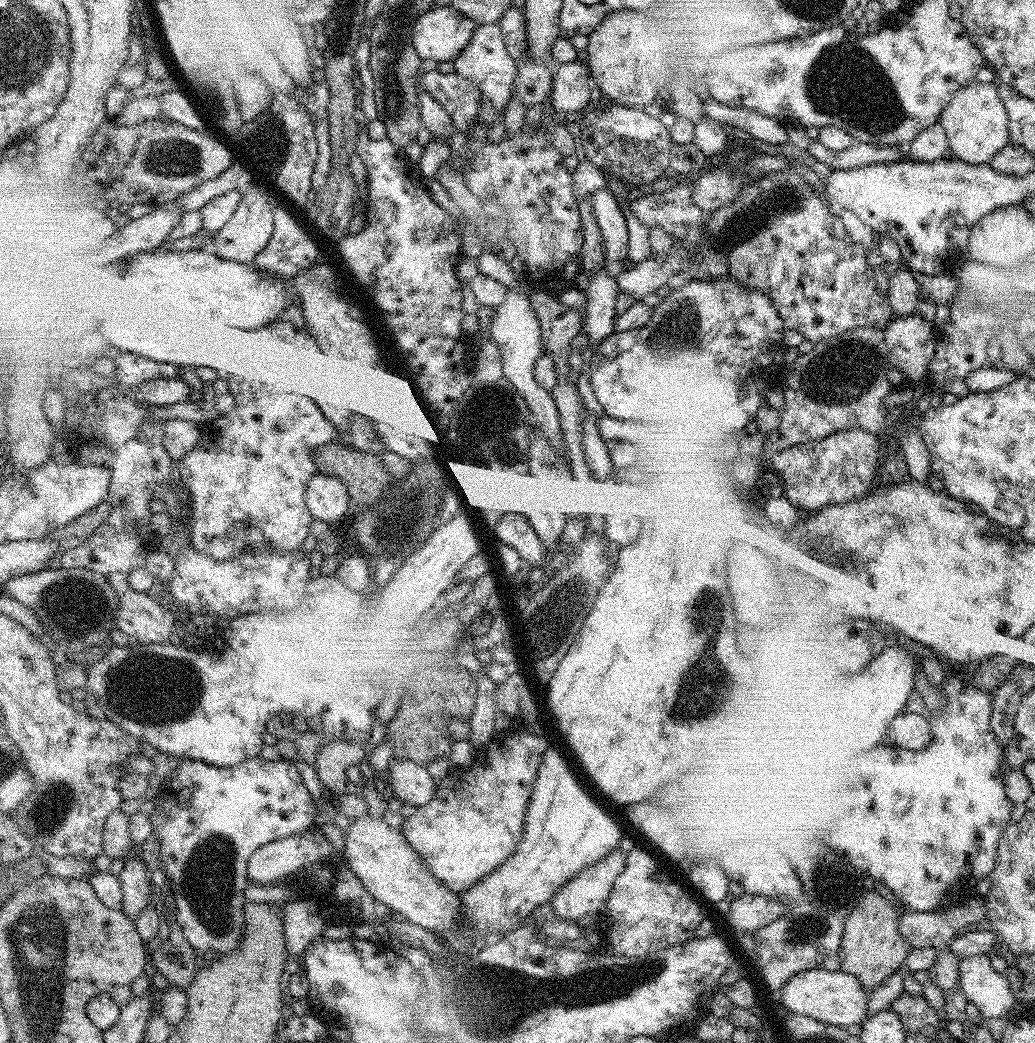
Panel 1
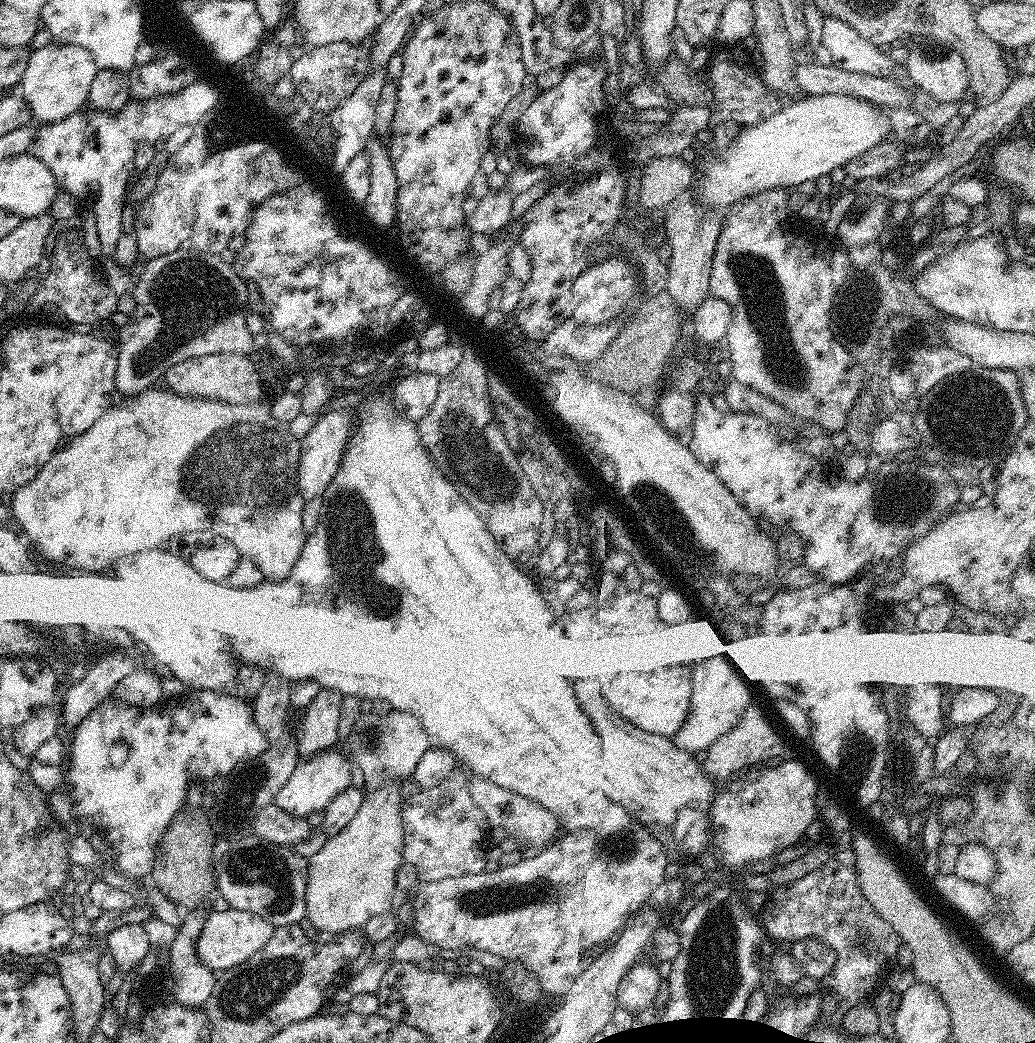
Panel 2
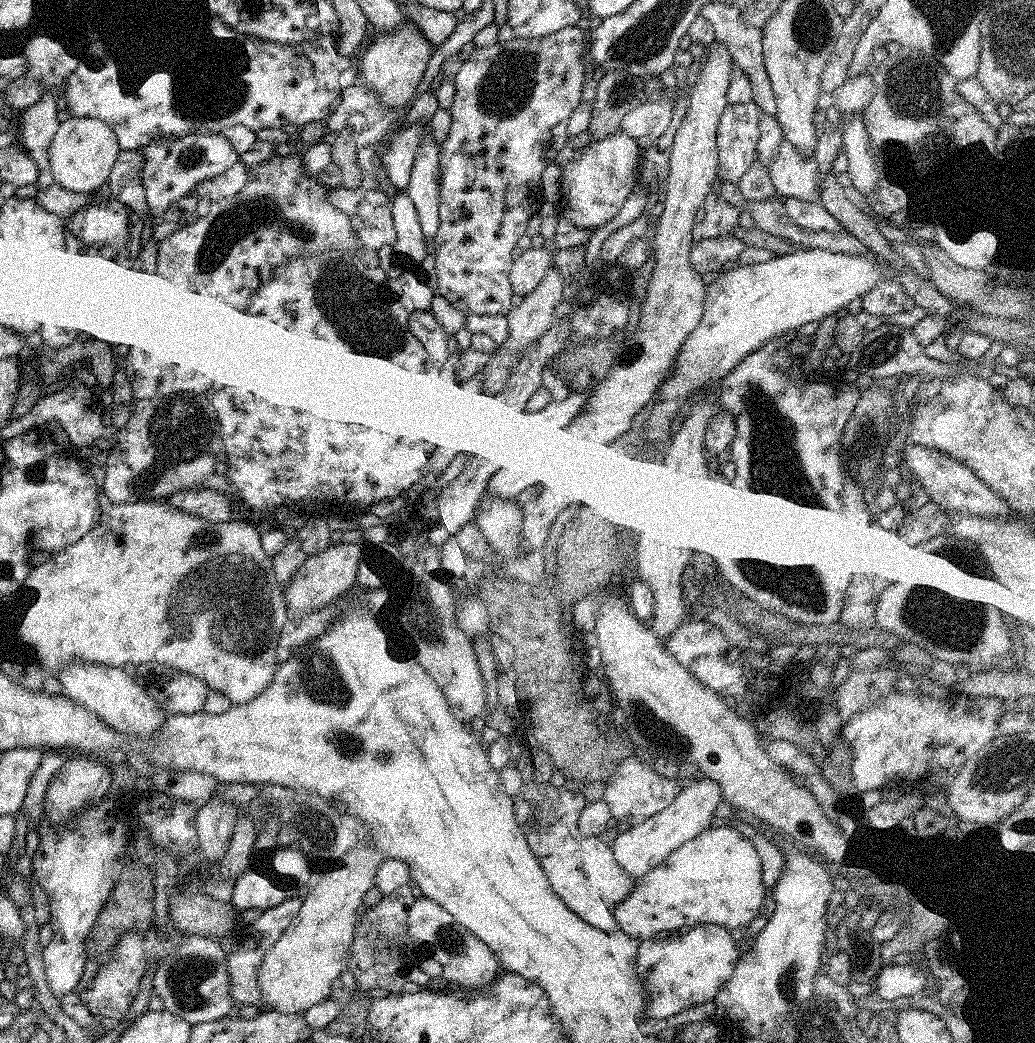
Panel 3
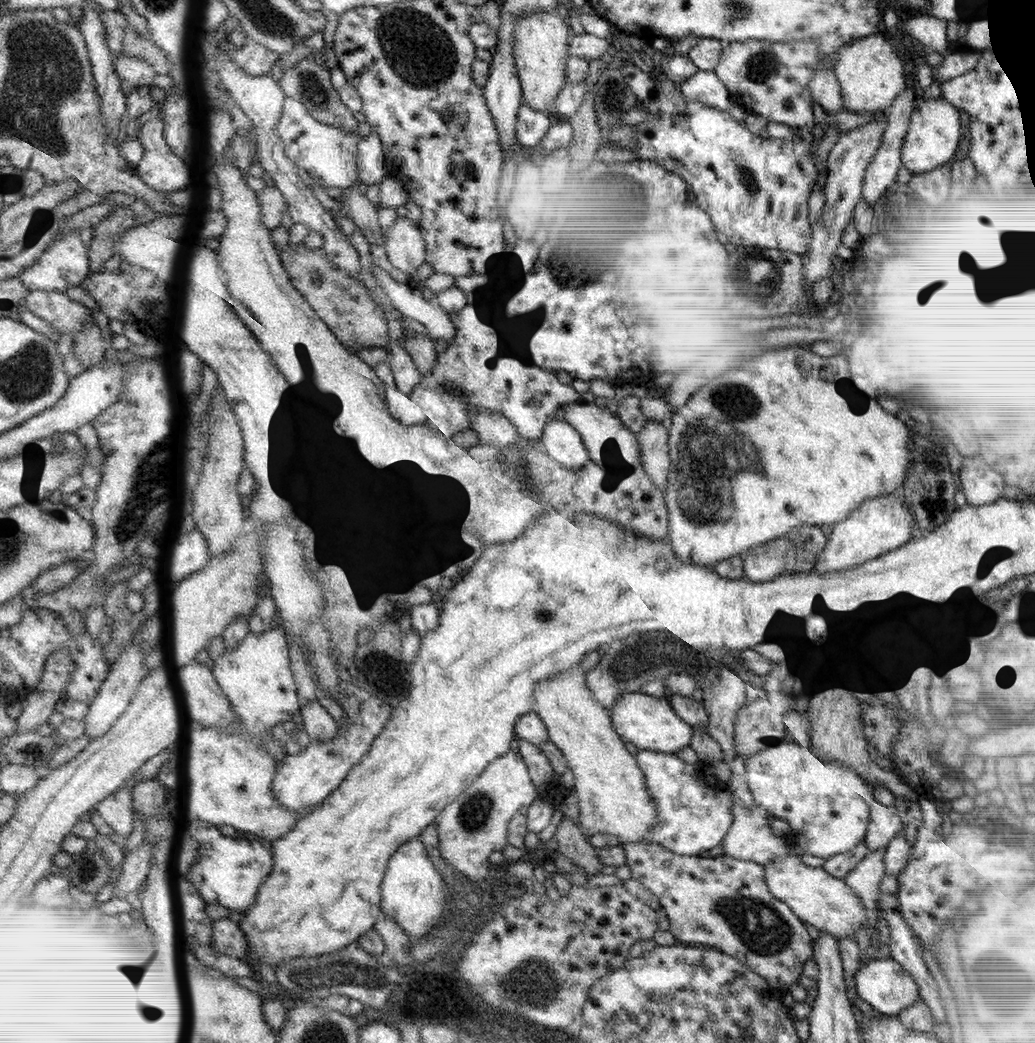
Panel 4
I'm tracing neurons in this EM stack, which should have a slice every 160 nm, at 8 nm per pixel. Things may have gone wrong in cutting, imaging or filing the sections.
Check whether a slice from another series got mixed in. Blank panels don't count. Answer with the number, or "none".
none

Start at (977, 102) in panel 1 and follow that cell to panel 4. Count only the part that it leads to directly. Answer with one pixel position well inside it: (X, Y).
(869, 72)

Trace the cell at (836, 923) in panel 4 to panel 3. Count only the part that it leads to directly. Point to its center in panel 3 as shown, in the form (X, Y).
(157, 1037)

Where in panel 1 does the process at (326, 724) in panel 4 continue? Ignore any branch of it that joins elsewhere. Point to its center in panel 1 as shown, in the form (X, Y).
(411, 782)

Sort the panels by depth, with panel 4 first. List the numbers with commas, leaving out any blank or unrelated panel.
4, 3, 2, 1

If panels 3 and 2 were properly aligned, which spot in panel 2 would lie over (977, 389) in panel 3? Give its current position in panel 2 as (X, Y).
(965, 244)

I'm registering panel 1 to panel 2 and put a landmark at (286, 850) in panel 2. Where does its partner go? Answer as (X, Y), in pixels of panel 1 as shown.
(777, 923)

